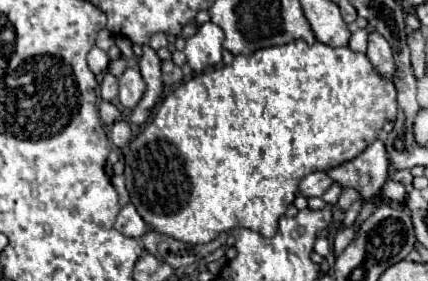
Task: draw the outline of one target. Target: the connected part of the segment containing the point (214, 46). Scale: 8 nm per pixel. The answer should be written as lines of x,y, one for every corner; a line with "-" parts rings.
203,23
193,37
187,39
185,55
189,67
199,73
211,65
221,63
221,51
223,51
223,31
215,23

